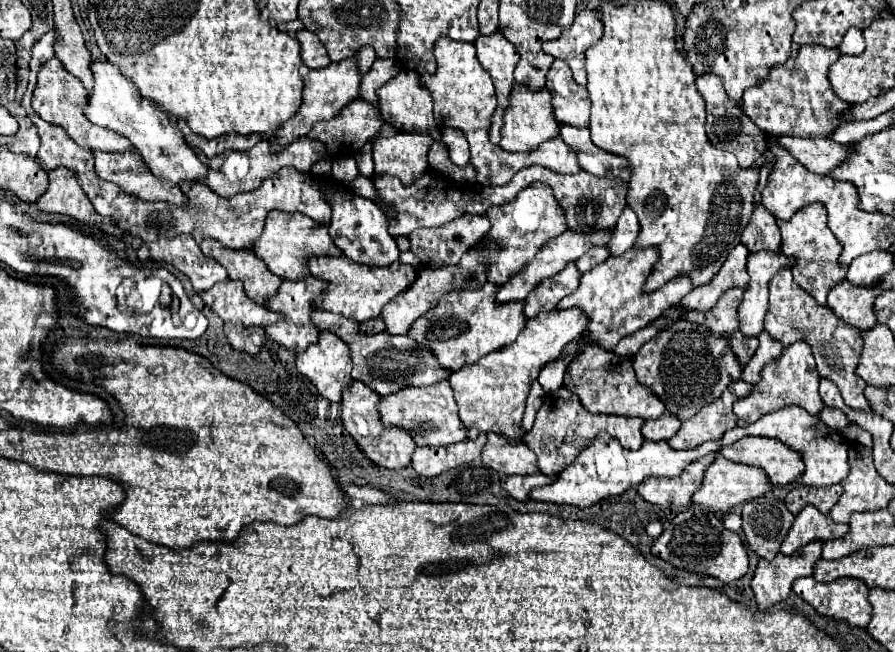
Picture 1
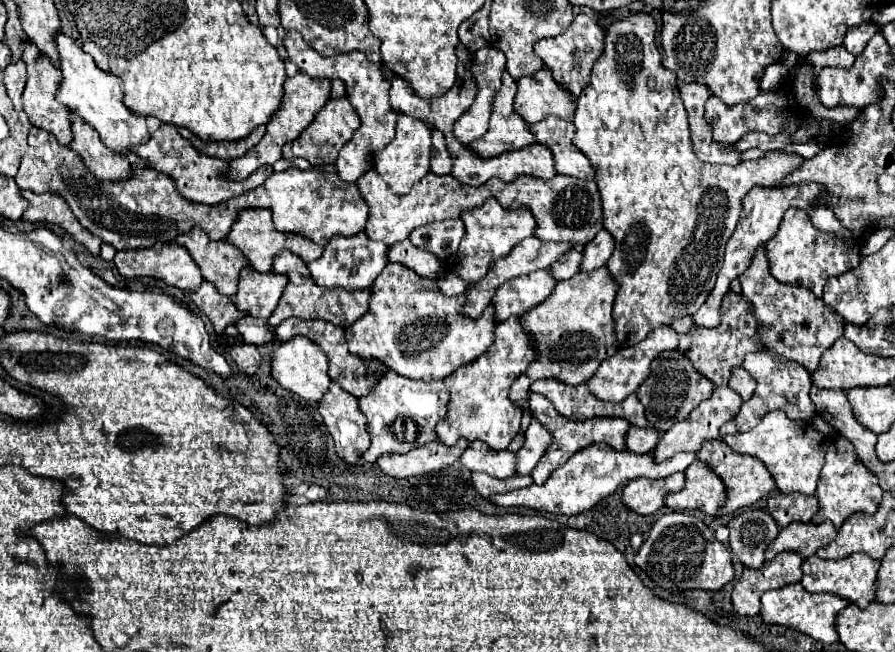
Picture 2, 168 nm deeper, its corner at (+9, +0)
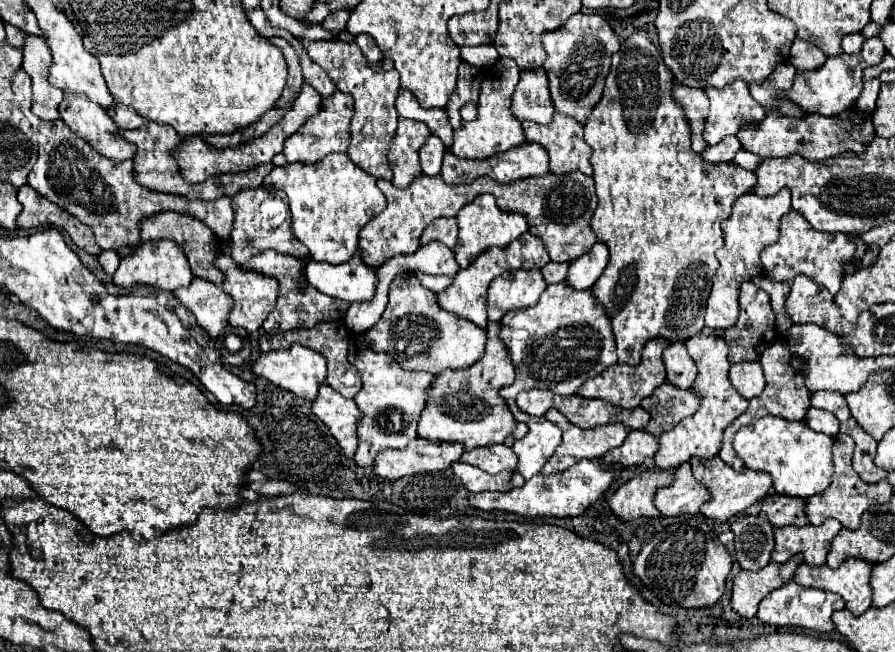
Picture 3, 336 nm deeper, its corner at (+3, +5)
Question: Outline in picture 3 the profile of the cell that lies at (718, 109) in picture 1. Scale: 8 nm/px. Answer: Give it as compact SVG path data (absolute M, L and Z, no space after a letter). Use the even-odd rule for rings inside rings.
M681 84L675 86L673 94L685 106L685 114L687 114L687 120L691 126L693 150L697 154L703 154L705 148L709 146L703 138L703 126L705 126L705 118L707 118L707 110L709 110L709 98L703 88L689 88L689 86L681 86Z

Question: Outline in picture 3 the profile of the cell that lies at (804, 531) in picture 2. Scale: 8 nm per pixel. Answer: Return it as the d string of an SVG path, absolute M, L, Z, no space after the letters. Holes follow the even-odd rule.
M827 518L821 526L783 526L775 530L775 550L771 552L773 562L787 562L795 554L803 554L811 566L823 566L831 540L841 530L841 524Z

